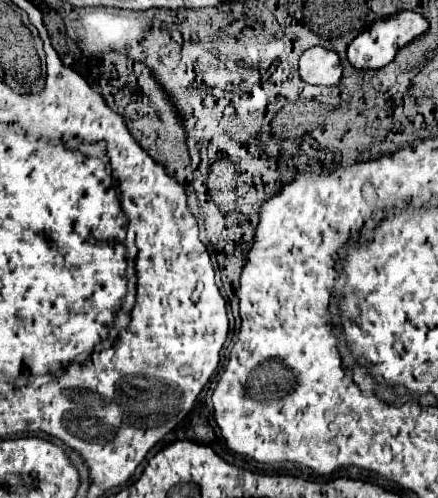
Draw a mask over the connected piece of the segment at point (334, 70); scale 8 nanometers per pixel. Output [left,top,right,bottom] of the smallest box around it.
[300,46,342,86]

